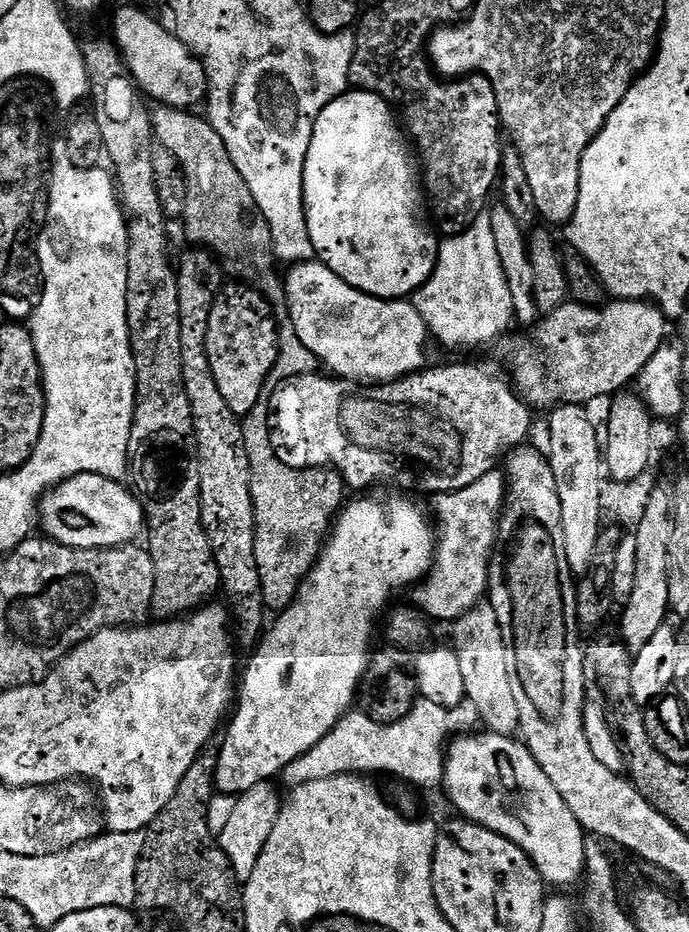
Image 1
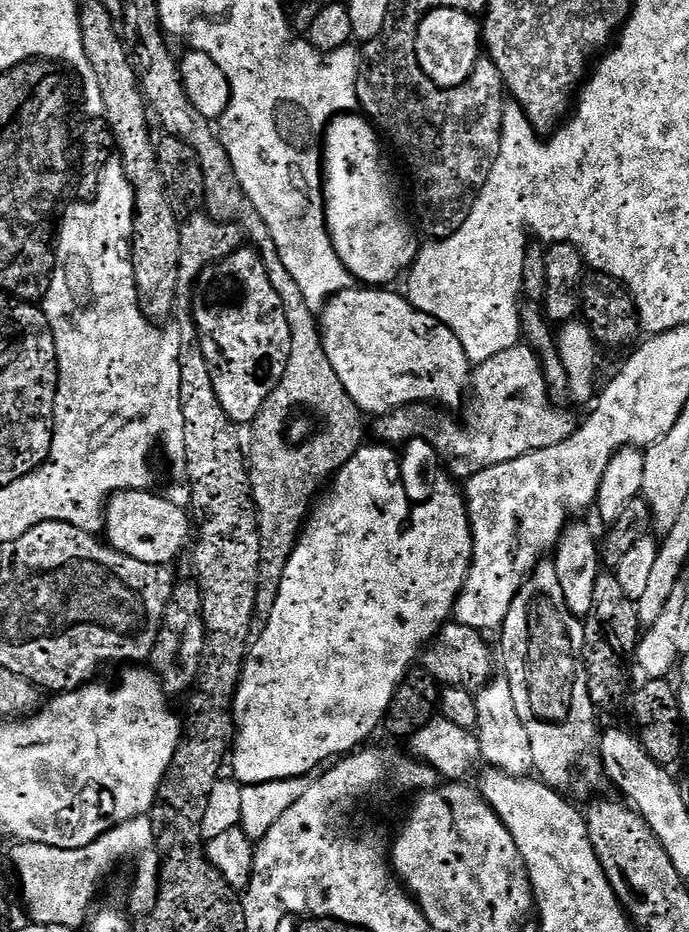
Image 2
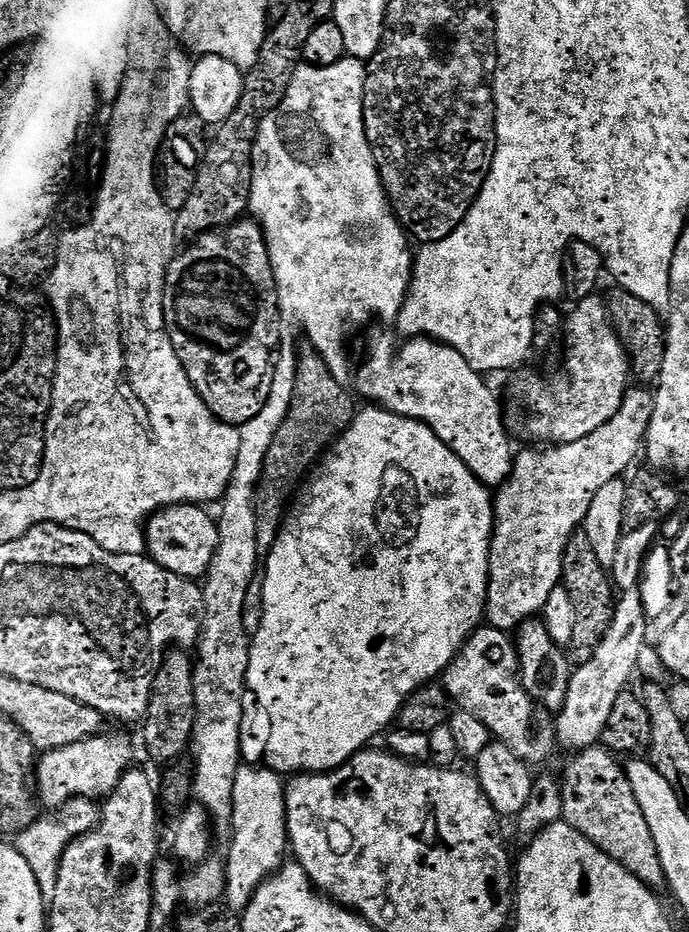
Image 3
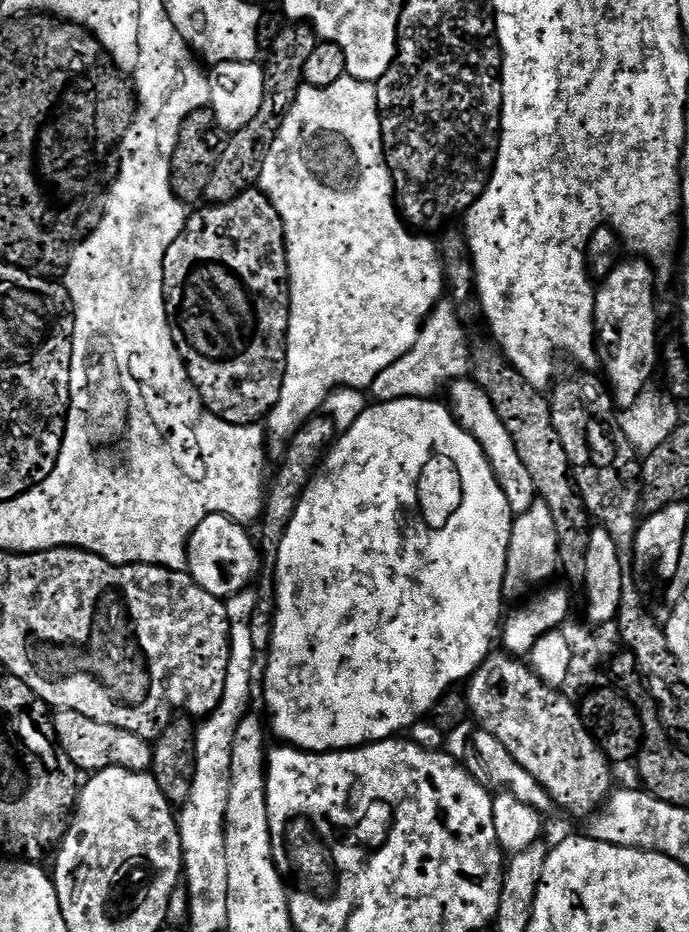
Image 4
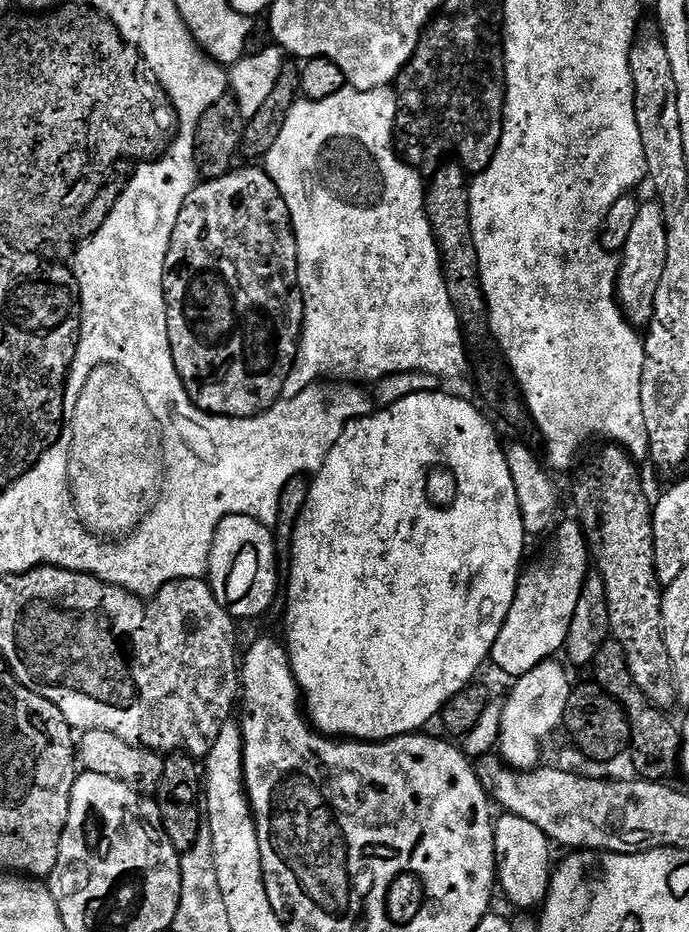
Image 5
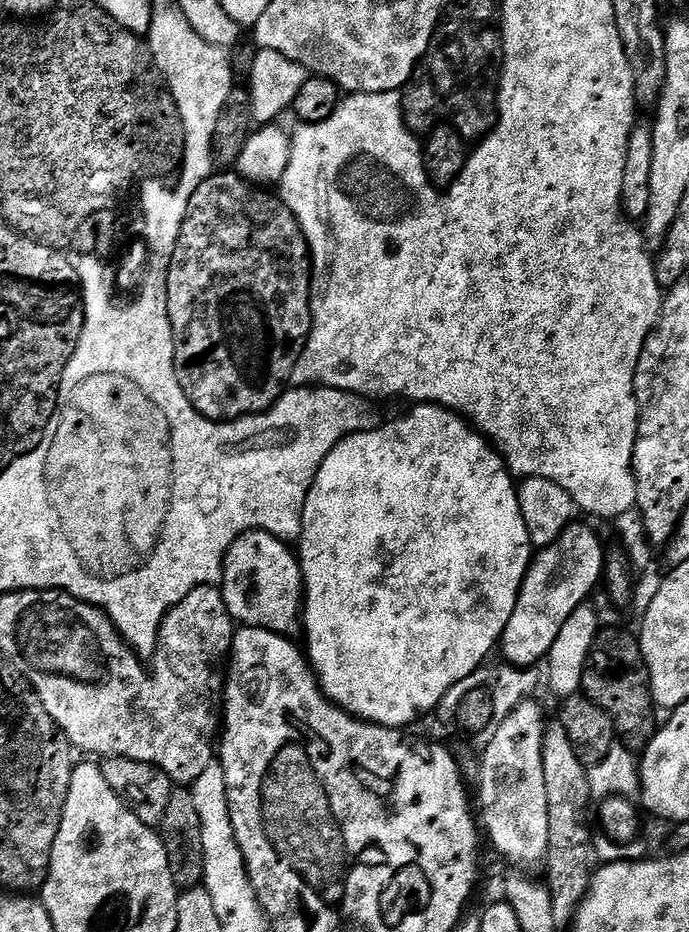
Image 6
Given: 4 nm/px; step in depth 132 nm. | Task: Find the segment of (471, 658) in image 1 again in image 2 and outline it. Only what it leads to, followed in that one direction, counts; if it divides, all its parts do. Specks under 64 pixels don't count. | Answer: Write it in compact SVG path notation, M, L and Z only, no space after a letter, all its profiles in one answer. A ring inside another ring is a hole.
M503 674L492 679L475 693L478 706L478 722L474 729L480 743L480 760L489 769L505 772L507 776L528 776L534 769L534 754L530 750L530 738L518 710L514 707L514 694L510 694L510 682Z

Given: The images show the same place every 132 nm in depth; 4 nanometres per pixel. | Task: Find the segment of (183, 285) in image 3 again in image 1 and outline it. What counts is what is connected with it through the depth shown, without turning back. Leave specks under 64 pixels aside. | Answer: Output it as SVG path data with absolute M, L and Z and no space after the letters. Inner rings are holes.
M228 282L216 293L208 327L210 370L226 406L237 418L248 416L265 395L268 375L280 353L276 325L268 301L255 288Z

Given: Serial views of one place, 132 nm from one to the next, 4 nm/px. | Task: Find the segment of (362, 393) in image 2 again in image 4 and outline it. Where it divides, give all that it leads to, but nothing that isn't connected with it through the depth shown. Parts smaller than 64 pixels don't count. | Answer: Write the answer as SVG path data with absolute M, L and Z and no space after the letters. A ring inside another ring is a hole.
M471 378L451 381L448 390L446 400L452 409L453 416L476 439L478 446L482 446L494 470L494 478L498 478L498 486L502 486L502 494L506 494L506 502L510 502L510 510L513 514L530 510L530 506L535 503L538 496L534 478L530 478L526 466L522 466L522 458L518 455L518 450L514 450L514 441L510 439L506 426L502 426L502 418L498 418L490 398L486 398L486 394Z

